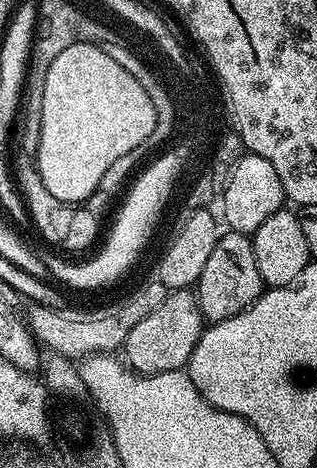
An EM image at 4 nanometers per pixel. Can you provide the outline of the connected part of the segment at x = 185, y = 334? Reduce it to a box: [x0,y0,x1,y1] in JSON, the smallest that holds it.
[123,290,203,376]

